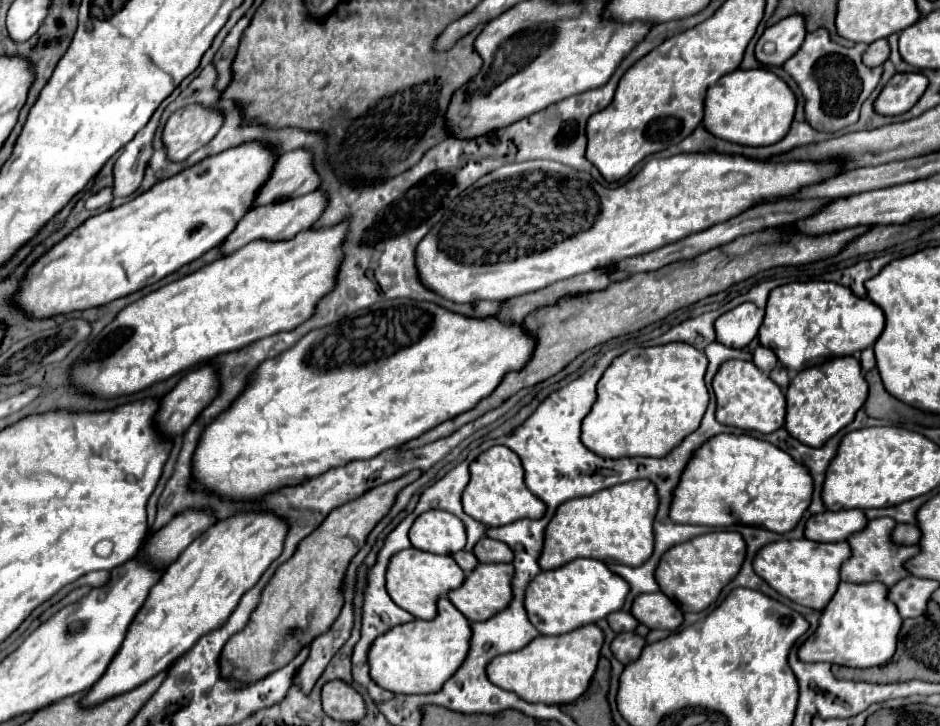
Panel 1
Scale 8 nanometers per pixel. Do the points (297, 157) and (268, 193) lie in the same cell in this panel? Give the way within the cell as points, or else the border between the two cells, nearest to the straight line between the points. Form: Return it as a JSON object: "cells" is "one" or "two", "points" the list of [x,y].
{"cells":"one","points":[[278,175]]}

